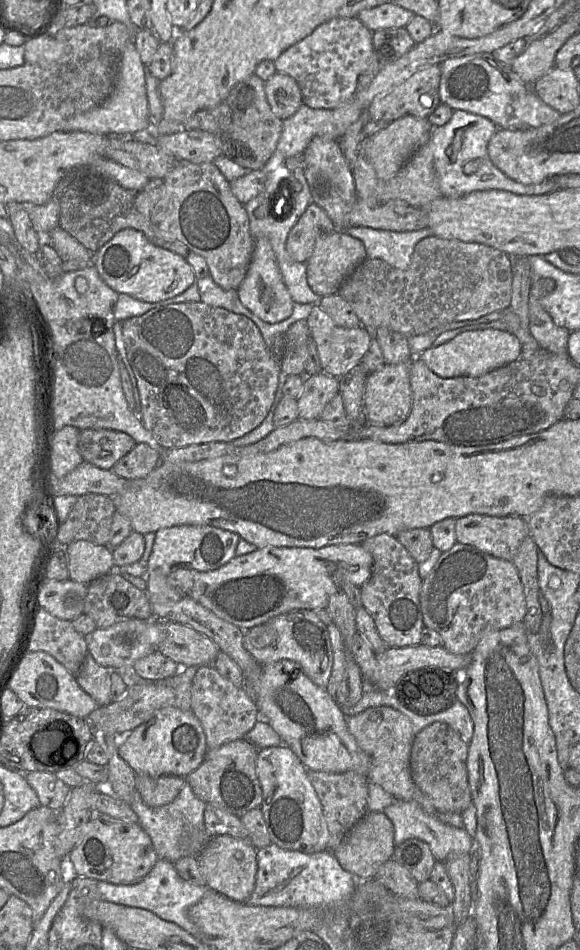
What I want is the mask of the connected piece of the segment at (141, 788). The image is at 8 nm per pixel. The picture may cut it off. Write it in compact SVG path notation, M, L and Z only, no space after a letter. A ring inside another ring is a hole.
M135 774L135 790L149 807L159 807L172 802L185 785L185 778L173 775L150 777Z

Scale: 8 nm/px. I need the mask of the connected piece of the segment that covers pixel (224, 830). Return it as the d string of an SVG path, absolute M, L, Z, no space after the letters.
M206 804L203 817L205 831L211 838L229 835L248 840L248 832L239 817L211 804Z

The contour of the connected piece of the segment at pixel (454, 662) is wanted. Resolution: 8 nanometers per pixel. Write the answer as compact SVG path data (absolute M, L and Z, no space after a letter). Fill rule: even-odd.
M419 644L401 648L388 647L376 653L376 662L371 680L365 683L366 688L391 692L397 681L413 670L426 667L438 667L453 672L465 670L470 662L470 655L456 655L444 647Z

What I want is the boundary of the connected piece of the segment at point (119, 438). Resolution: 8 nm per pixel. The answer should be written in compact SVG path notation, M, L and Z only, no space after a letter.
M107 429L81 430L78 440L78 450L83 461L103 470L112 470L135 445L128 434Z

